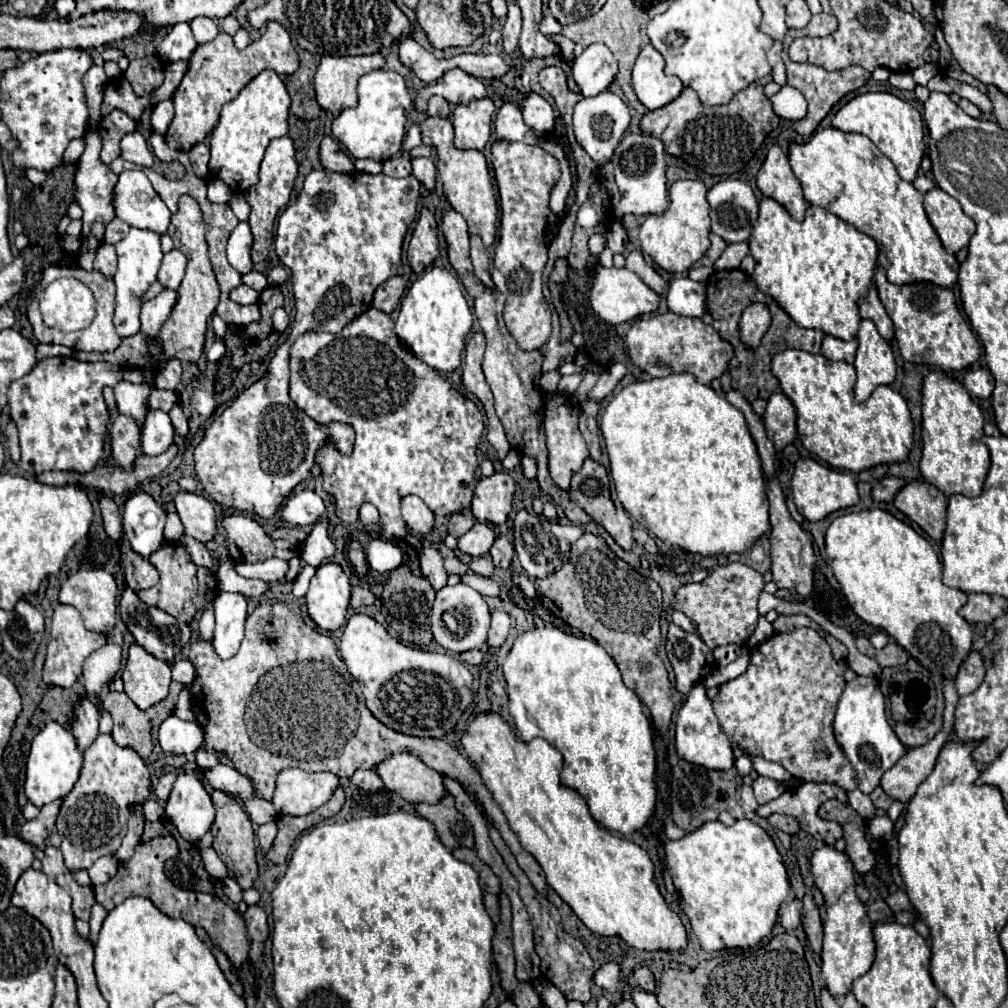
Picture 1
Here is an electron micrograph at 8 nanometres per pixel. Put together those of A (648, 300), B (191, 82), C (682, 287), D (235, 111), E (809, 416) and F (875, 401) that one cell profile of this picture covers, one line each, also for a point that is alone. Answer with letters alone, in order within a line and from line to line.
A
B
C
D
E F

